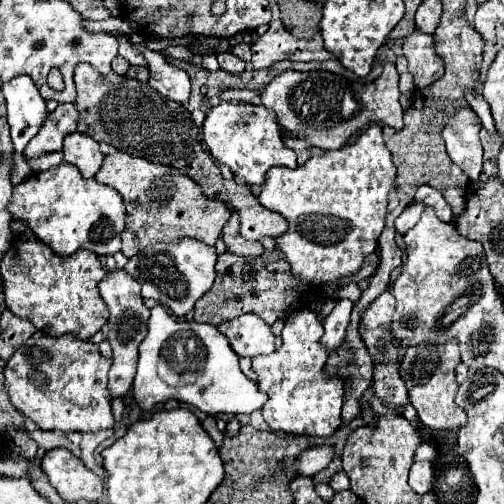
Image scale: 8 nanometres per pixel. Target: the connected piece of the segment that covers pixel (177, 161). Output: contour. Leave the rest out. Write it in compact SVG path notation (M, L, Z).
M79 63L75 67L75 87L77 87L77 101L75 101L75 105L77 105L79 115L81 115L79 127L77 127L79 133L89 135L89 137L93 137L99 143L113 145L115 149L121 149L121 151L125 151L129 155L143 157L143 159L147 159L151 163L175 167L183 175L191 177L209 199L219 199L219 201L231 205L241 215L241 235L245 239L249 239L249 241L259 241L263 237L273 237L275 239L277 235L285 233L285 219L281 219L281 215L261 207L261 203L257 203L257 197L249 191L249 187L245 183L237 183L233 179L231 181L223 179L223 175L221 175L219 167L215 165L213 157L201 147L199 141L189 141L187 143L187 137L191 137L191 139L199 137L199 129L195 127L195 123L191 119L191 113L181 103L165 99L163 95L159 95L159 91L151 89L149 83L143 85L141 81L129 79L129 77L123 77L123 75L117 75L117 73L101 75L89 63Z

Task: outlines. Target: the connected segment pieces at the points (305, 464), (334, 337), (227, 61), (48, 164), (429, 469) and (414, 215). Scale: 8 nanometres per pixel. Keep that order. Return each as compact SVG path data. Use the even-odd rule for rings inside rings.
M329 445L313 447L313 449L305 451L305 455L301 455L301 459L297 459L297 469L301 475L313 477L321 469L325 469L333 461L333 457L335 457L333 447L329 447Z
M341 299L341 301L337 301L335 309L325 317L325 321L323 321L325 335L321 337L321 345L329 353L343 347L343 343L347 339L347 325L351 321L351 309L353 309L353 303L349 299Z
M231 51L219 53L219 55L217 55L217 61L219 61L221 69L223 69L223 71L227 71L227 73L237 75L237 73L243 73L243 71L245 71L245 63L243 63L237 55L233 55Z
M47 153L47 155L37 157L37 159L31 159L27 163L31 165L33 171L45 171L45 169L51 169L51 167L63 163L63 153Z
M415 461L409 471L409 485L415 493L425 495L433 489L433 463L431 461Z
M415 203L415 205L407 207L407 209L397 217L397 221L395 221L395 231L397 231L397 233L401 233L401 235L405 235L411 227L415 227L415 225L417 225L417 221L419 221L421 213L423 213L423 207L421 207L419 203Z

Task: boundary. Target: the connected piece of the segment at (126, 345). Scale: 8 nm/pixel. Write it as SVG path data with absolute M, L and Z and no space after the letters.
M123 269L107 271L103 281L99 283L99 291L109 307L109 323L107 323L107 339L113 347L113 365L109 371L109 399L113 401L115 397L125 397L127 391L131 389L131 383L135 379L135 367L137 367L137 347L141 339L145 337L145 327L149 319L149 309L143 305L141 297L141 285Z

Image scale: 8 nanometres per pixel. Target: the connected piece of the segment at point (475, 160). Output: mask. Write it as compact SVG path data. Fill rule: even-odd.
M471 107L459 109L441 131L451 161L457 163L471 181L477 181L483 171L483 149L479 131L481 121Z

